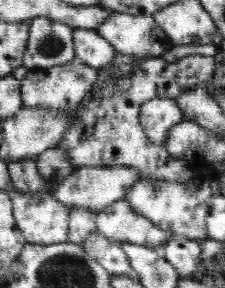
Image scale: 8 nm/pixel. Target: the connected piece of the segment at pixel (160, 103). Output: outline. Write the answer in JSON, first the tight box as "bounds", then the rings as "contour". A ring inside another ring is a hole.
{"bounds":[139,99,184,146],"contour":[[[152,99],[143,102],[140,110],[139,124],[156,146],[162,146],[172,126],[180,124],[184,118],[174,99]]]}

